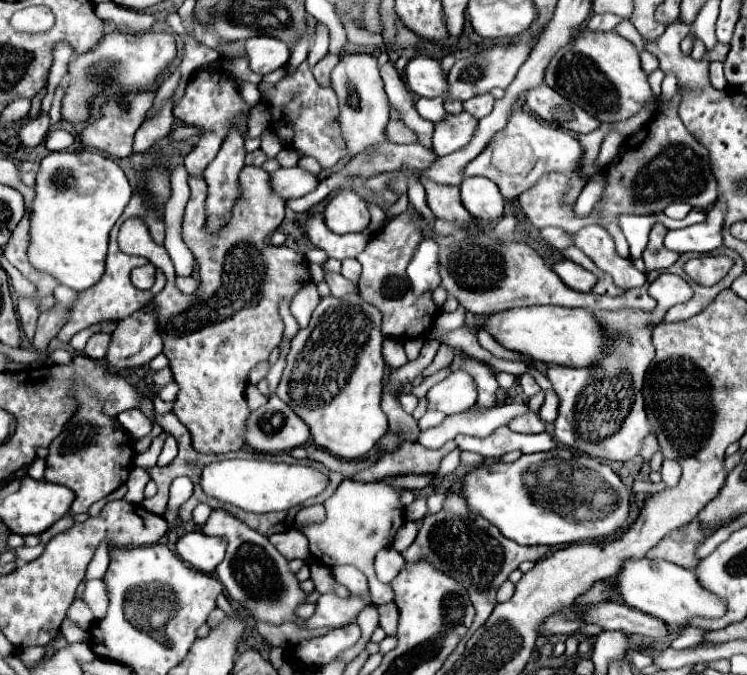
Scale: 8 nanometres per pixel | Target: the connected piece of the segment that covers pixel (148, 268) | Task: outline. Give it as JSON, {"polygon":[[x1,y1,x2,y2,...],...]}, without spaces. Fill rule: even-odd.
{"polygon":[[148,263,144,267,138,267,132,271,132,283,138,289,150,289,154,285,154,265]]}

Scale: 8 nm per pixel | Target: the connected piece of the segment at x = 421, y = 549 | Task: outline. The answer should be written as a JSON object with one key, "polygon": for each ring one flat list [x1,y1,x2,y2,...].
{"polygon":[[450,495,436,515,426,515,420,525,420,535,414,543,402,553,408,563,416,563,426,559,438,571,450,575,452,579,460,581,468,591,468,597,476,609,476,619,470,627,470,635,484,625,496,605,496,591,508,579,508,575,518,569,522,561,540,561,548,547,544,545,518,545,506,539,490,521,480,515,474,515,460,495]]}

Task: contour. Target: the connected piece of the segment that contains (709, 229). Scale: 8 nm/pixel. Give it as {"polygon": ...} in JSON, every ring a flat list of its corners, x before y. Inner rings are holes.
{"polygon":[[715,203,708,211,708,219,700,225,690,225,678,231,668,231,664,237,664,247,676,253,710,253,722,245,722,225,725,206]]}

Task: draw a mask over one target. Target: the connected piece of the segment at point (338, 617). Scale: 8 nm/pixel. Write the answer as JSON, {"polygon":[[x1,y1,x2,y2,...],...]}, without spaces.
{"polygon":[[324,593,316,603,314,615,304,621,304,627,306,629,342,627,346,623,352,623,364,605,366,601,356,595,350,595,348,599,340,599,334,593]]}

